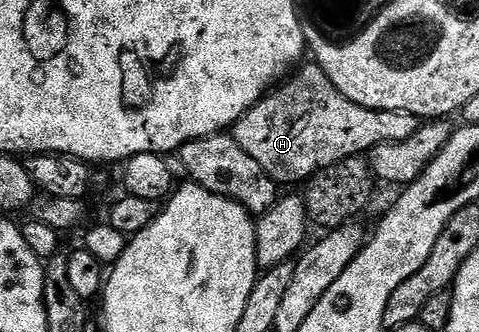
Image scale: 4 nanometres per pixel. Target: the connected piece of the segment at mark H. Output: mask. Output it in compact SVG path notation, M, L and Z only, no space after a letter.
M314 64L302 66L282 84L264 94L233 127L237 144L241 144L241 148L265 168L276 184L306 183L321 168L329 168L329 164L337 164L346 158L366 155L377 144L406 140L421 125L418 116L409 112L374 110L353 104L349 96L337 92L333 80L325 76L321 67Z

